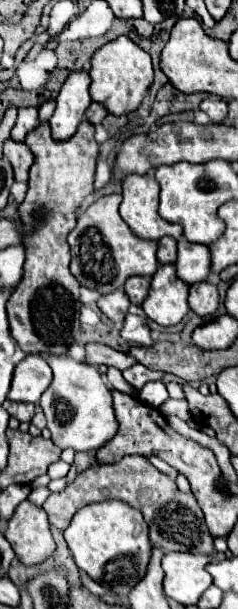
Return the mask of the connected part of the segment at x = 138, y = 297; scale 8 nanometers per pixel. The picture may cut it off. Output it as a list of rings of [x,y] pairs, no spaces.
[[[129,277],[125,283],[125,293],[129,295],[133,305],[141,305],[151,289],[151,281],[147,277]]]

